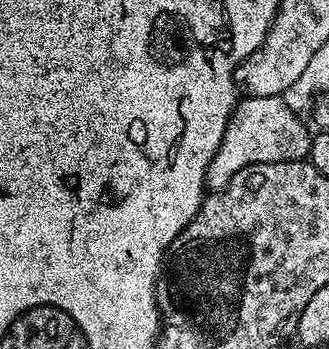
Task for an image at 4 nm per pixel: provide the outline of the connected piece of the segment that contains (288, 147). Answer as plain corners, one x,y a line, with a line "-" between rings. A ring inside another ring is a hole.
245,95
232,112
232,120
226,128
226,134
222,138
222,146
214,154
210,166
206,172
206,188
209,193
221,192
226,186
230,186
230,180
240,170
246,170
246,166
255,164
273,164
283,160
308,160
308,151
312,145
313,133
308,132
309,125
299,115
293,113
283,96
249,96

